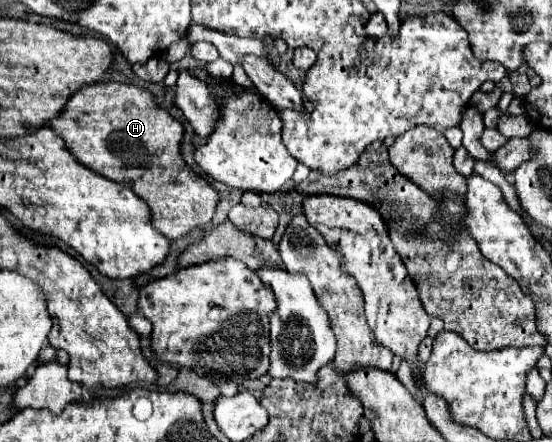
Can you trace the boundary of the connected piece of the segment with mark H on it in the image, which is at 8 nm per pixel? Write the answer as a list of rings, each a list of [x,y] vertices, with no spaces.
[[[114,81],[86,85],[68,99],[62,115],[50,121],[50,129],[64,137],[66,147],[84,167],[128,185],[144,199],[162,235],[180,239],[212,221],[220,195],[208,179],[184,163],[180,153],[184,125],[158,107],[150,91]]]

